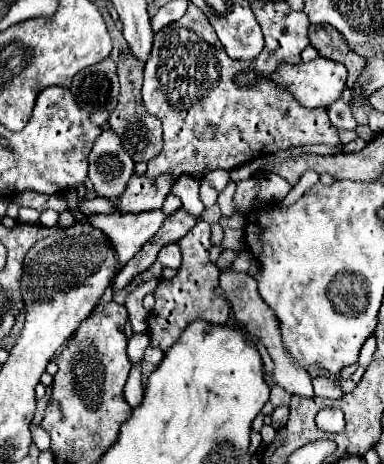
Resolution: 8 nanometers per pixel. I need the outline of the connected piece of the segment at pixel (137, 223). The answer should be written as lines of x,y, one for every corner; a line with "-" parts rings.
148,211
148,213
112,213
112,215
94,215
90,217
90,225
104,231
112,245
118,251
118,265
126,265
142,245
156,235
162,227
166,215
164,211

